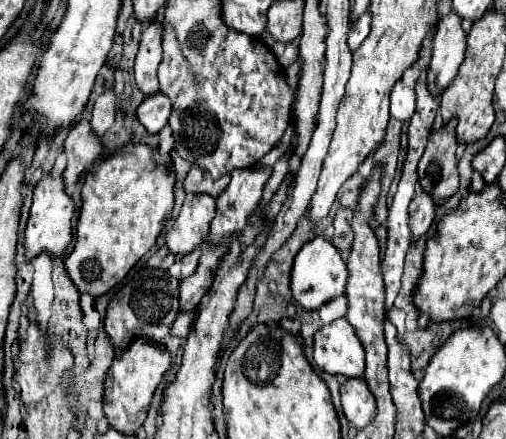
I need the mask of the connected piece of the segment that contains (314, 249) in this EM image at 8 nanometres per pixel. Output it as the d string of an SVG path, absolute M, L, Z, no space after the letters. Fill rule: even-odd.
M316 236L312 240L308 240L300 252L294 258L294 266L292 266L292 294L294 298L306 308L306 310L316 310L320 308L324 302L344 294L346 290L346 264L340 258L340 252L334 248L332 242L328 242L322 236Z

